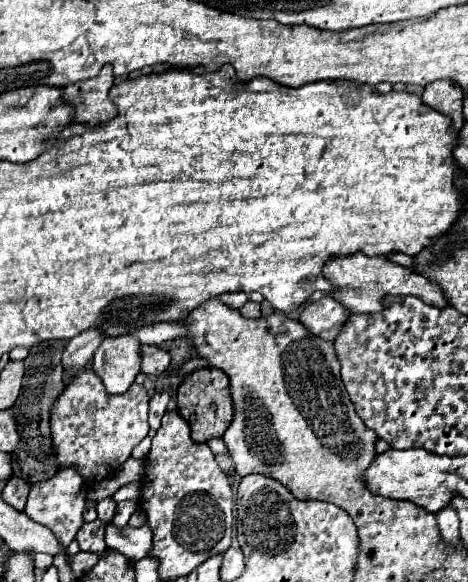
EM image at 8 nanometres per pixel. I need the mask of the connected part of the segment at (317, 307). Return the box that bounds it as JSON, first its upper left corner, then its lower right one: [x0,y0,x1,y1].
[301,295,349,339]

